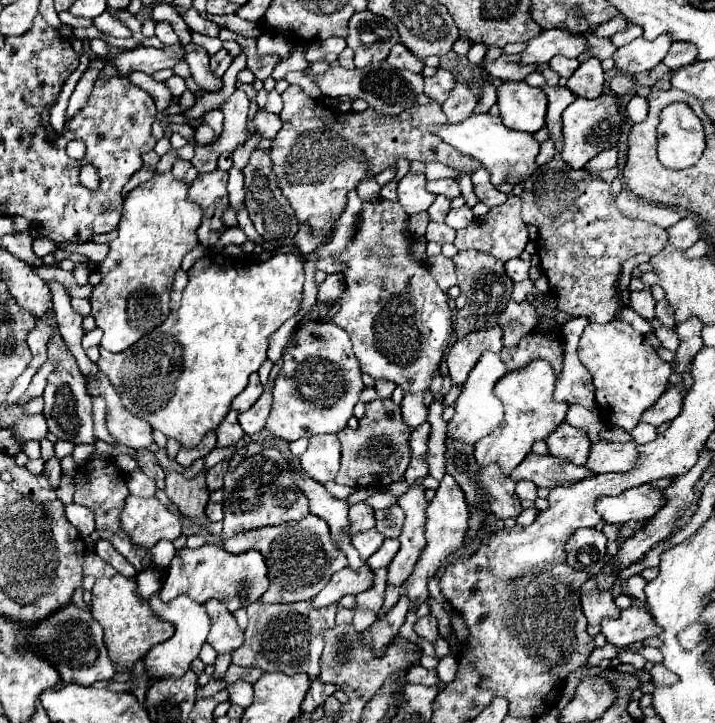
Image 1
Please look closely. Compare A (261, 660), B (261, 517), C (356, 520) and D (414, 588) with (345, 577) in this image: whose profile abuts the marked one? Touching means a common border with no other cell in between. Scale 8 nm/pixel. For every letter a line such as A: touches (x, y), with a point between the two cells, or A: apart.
A: touches (320, 607)
B: apart
C: apart
D: apart

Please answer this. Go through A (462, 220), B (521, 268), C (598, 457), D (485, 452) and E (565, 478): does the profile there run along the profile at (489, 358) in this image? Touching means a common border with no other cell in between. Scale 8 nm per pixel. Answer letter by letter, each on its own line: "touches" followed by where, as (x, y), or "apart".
A: apart
B: apart
C: apart
D: touches (502, 407)
E: apart

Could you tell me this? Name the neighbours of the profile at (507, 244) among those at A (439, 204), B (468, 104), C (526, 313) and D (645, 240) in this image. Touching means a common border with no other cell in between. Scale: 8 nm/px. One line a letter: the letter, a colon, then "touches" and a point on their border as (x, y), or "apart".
A: apart
B: apart
C: apart
D: touches (520, 208)

